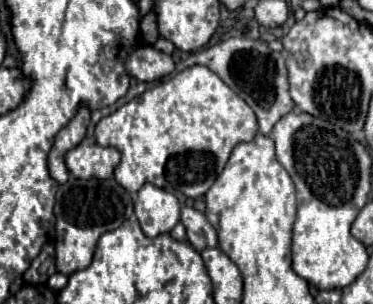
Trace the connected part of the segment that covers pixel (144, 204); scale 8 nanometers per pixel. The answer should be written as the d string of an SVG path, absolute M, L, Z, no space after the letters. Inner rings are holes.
M148 183L138 191L134 213L142 231L148 237L158 237L172 231L172 227L180 221L180 203L172 193Z

